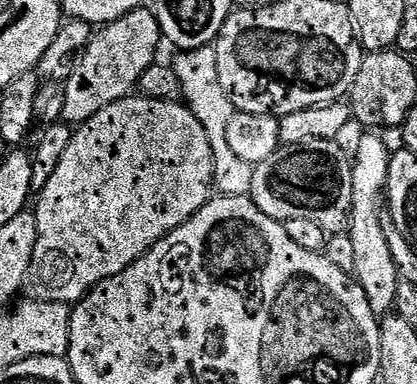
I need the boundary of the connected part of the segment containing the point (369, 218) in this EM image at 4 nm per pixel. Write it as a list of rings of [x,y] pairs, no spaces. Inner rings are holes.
[[[365,134],[365,137],[357,144],[357,160],[352,161],[353,165],[353,205],[349,211],[349,222],[347,237],[349,244],[353,247],[353,268],[352,275],[360,284],[363,294],[367,294],[367,302],[371,302],[371,310],[378,314],[389,314],[394,311],[397,302],[397,286],[399,277],[395,258],[391,256],[391,246],[389,245],[389,232],[381,225],[381,208],[387,204],[387,189],[389,186],[389,161],[391,159],[391,148],[385,145],[385,140],[381,134]]]

